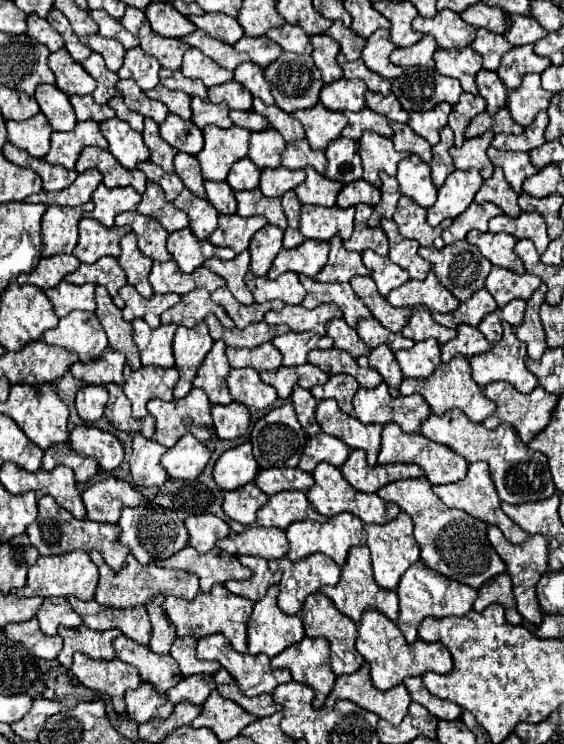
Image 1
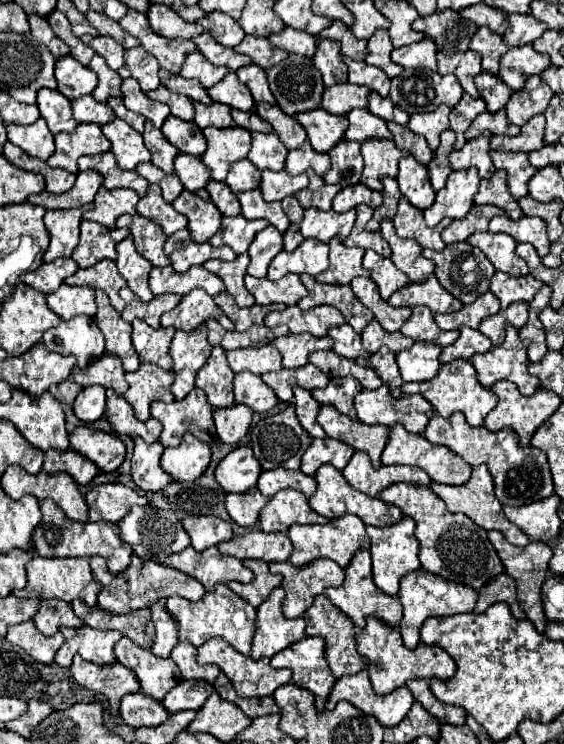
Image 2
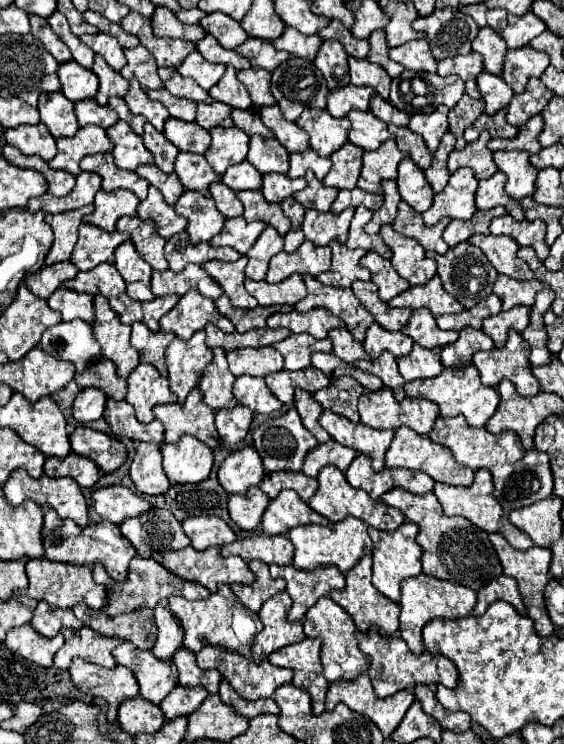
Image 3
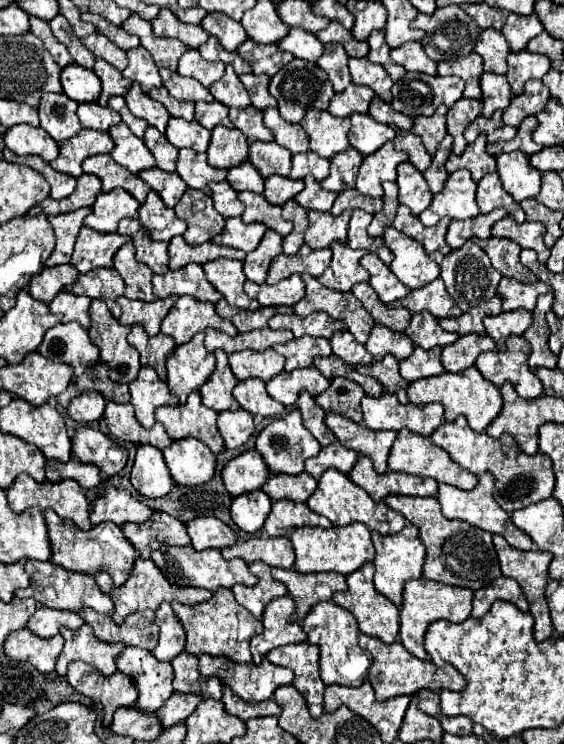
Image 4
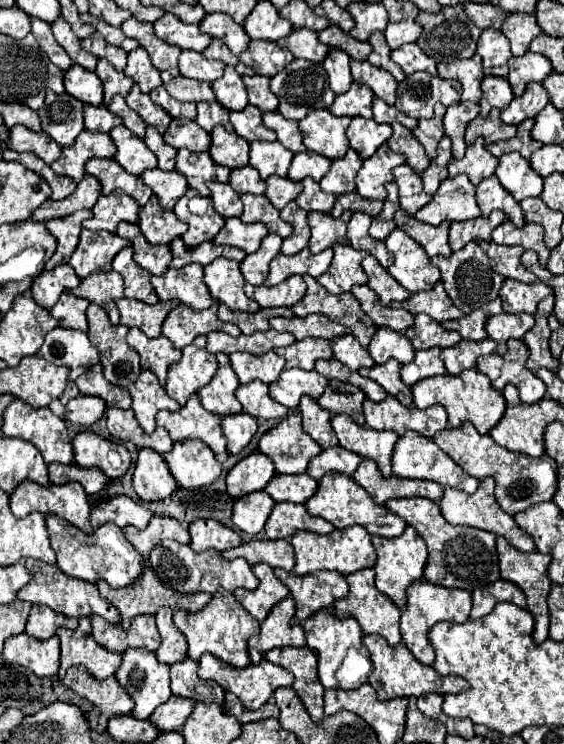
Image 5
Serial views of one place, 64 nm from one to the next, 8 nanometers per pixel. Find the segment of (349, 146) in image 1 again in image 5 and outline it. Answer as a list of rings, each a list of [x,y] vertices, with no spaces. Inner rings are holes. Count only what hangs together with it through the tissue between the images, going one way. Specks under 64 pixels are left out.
[[[348,150],[348,154],[344,158],[332,160],[330,172],[324,176],[324,180],[320,180],[320,188],[334,196],[354,192],[356,190],[354,178],[356,178],[356,172],[360,170],[360,166],[362,166],[360,156],[356,156],[354,150]]]

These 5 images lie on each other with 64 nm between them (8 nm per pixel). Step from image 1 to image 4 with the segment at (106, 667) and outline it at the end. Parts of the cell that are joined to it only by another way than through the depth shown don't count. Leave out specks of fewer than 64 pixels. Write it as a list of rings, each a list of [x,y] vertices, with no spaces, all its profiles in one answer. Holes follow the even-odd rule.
[[[72,662],[68,664],[66,680],[76,692],[102,704],[104,726],[112,722],[112,714],[116,708],[132,708],[136,704],[136,688],[132,688],[132,682],[128,682],[128,678],[120,672],[112,676],[100,676],[96,668],[84,662]]]

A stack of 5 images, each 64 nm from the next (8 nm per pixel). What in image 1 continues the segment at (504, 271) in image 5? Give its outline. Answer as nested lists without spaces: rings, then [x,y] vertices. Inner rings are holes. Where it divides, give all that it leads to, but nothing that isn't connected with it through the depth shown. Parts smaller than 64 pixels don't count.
[[[472,230],[466,240],[474,246],[478,246],[478,250],[494,264],[500,268],[506,268],[510,272],[516,274],[524,274],[524,264],[518,258],[518,254],[514,252],[516,246],[516,238],[510,234],[492,234],[492,232],[480,232],[480,230]]]

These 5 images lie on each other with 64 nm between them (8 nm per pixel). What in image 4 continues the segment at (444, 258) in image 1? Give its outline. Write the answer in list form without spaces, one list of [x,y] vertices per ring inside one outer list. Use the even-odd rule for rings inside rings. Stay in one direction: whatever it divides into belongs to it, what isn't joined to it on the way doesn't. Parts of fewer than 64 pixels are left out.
[[[468,240],[462,248],[452,250],[448,256],[442,256],[436,252],[436,254],[432,254],[432,260],[440,266],[440,270],[442,270],[440,278],[444,280],[448,294],[452,296],[452,300],[456,302],[456,306],[462,312],[468,312],[470,308],[476,308],[496,296],[496,288],[498,288],[498,282],[502,280],[502,274],[492,268],[490,258],[476,242]]]

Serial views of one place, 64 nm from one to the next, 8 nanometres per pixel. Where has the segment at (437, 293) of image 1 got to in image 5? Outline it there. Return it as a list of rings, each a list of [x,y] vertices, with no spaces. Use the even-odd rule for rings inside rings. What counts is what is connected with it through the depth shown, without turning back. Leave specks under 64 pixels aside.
[[[436,284],[434,290],[430,292],[418,292],[412,294],[408,300],[404,302],[394,302],[392,306],[400,306],[404,310],[408,310],[410,314],[428,314],[432,316],[436,322],[444,322],[444,320],[458,320],[464,314],[454,306],[454,302],[448,298],[448,294],[444,292],[442,284]]]

